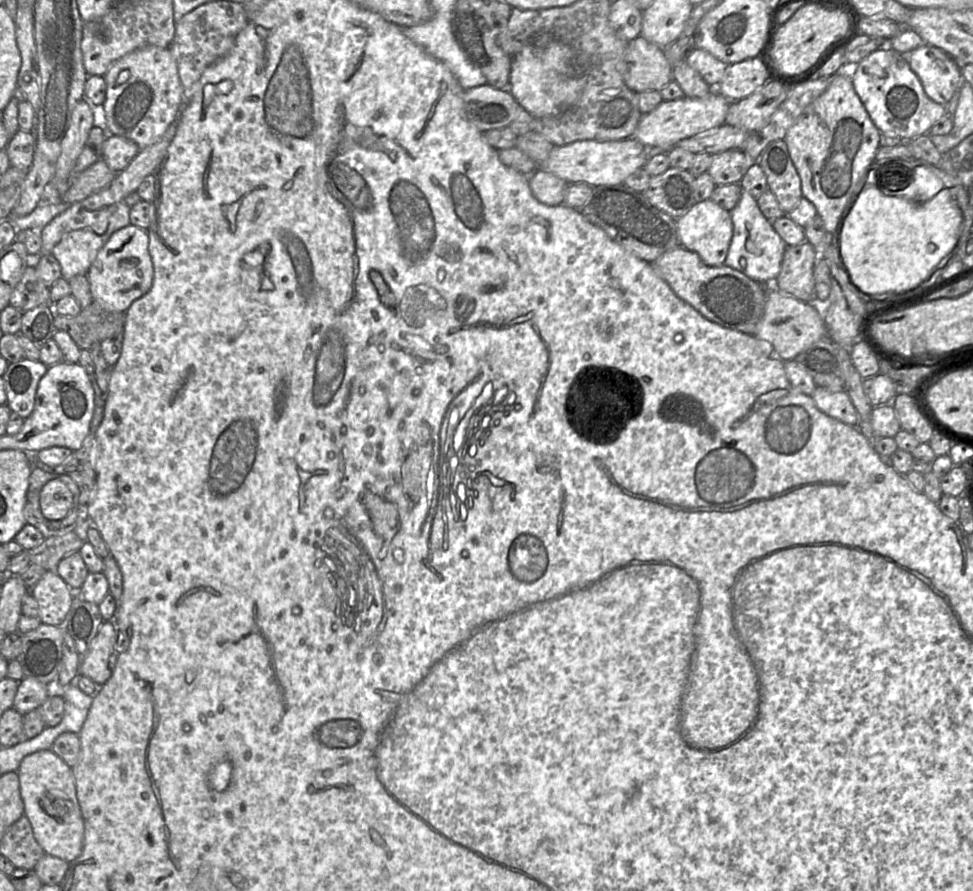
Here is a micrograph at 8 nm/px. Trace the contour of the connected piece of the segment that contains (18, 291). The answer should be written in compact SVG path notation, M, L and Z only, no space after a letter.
M34 264L25 269L10 296L9 303L23 313L40 305L51 304L50 288L38 276Z

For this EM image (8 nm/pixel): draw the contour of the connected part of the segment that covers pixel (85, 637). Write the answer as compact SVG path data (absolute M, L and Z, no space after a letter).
M74 592L74 598L62 626L68 631L74 640L78 653L83 656L89 649L92 640L98 633L104 619L95 603L85 601L78 593Z

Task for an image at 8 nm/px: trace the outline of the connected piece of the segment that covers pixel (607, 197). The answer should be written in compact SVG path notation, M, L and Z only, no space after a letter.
M624 183L594 186L593 189L591 201L574 209L634 256L652 263L665 252L680 246L676 219L654 207L643 193Z

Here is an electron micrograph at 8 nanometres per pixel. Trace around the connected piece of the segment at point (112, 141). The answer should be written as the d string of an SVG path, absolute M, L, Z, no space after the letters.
M109 134L103 143L102 159L113 172L120 173L139 152L140 148L134 141Z

